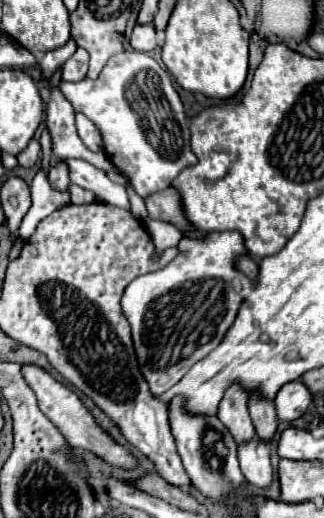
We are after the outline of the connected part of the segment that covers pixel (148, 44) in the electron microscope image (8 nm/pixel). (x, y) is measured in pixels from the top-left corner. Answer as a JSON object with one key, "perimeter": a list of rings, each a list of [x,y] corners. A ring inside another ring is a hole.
{"perimeter":[[[154,23],[136,25],[132,31],[132,37],[130,37],[130,43],[138,51],[152,51],[154,47],[158,47],[158,35],[156,35]]]}

